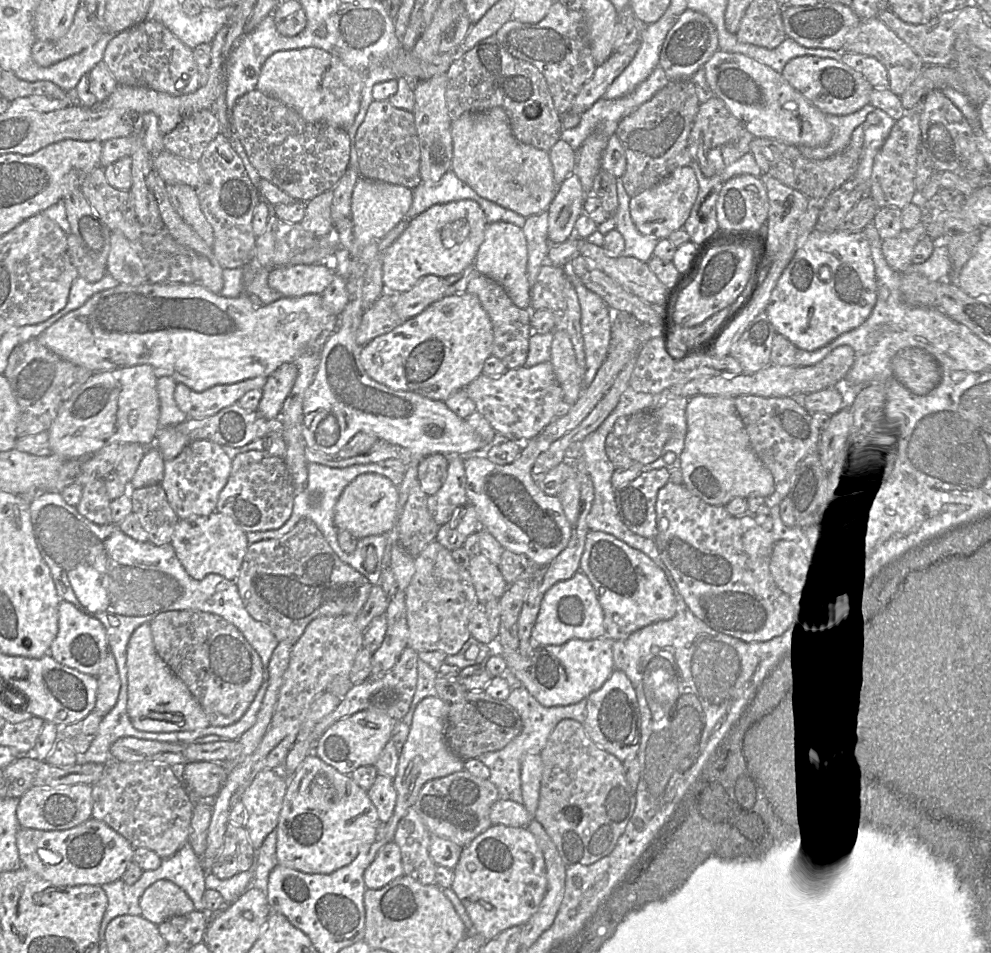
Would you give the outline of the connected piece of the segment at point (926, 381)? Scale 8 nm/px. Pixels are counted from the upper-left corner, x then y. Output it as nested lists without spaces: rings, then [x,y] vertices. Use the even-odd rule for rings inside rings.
[[[904,348],[891,361],[893,377],[911,393],[923,396],[932,391],[941,380],[935,358],[920,348]]]

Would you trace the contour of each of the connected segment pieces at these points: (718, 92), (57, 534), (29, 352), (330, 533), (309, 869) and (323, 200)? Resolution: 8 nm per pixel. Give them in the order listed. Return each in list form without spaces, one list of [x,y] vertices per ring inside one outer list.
[[[717,50],[712,57],[703,65],[703,68],[705,70],[705,76],[707,83],[711,89],[711,93],[713,96],[718,97],[721,99],[730,113],[737,118],[745,127],[745,129],[750,132],[754,137],[760,137],[760,138],[770,138],[774,140],[778,140],[781,142],[784,142],[786,144],[790,145],[796,145],[796,146],[806,146],[806,147],[821,147],[825,146],[829,143],[831,137],[832,137],[832,128],[830,124],[826,120],[826,115],[832,115],[832,114],[824,114],[820,109],[818,109],[816,106],[814,106],[809,100],[807,100],[798,90],[796,90],[794,87],[792,87],[788,81],[782,77],[781,73],[777,73],[772,68],[759,63],[758,61],[747,57],[740,53],[729,53],[729,52],[723,52],[721,50]]]
[[[58,491],[39,493],[30,502],[30,517],[37,548],[50,569],[58,596],[102,623],[120,679],[116,704],[102,718],[96,737],[88,750],[77,756],[77,763],[110,762],[110,747],[120,738],[156,740],[157,733],[135,729],[127,714],[127,645],[140,625],[160,613],[195,610],[221,616],[237,627],[257,652],[267,681],[269,661],[279,641],[267,625],[249,615],[235,581],[213,573],[202,580],[191,578],[171,543],[156,546],[138,542],[124,534],[119,525],[94,524],[68,505]]]
[[[36,339],[16,346],[8,357],[4,374],[19,406],[19,418],[16,427],[17,438],[47,432],[57,416],[61,405],[83,385],[93,373],[73,364]]]
[[[309,463],[308,479],[305,488],[295,489],[293,509],[290,518],[284,525],[282,525],[278,529],[247,533],[249,544],[256,543],[265,539],[280,538],[290,532],[301,519],[307,518],[315,523],[317,528],[322,533],[324,539],[335,552],[335,554],[339,557],[339,559],[342,560],[344,563],[350,565],[362,575],[364,575],[365,573],[365,553],[363,549],[367,546],[373,546],[375,548],[376,565],[379,565],[379,567],[381,567],[386,546],[388,544],[392,544],[392,542],[397,542],[397,522],[395,528],[388,533],[367,536],[365,538],[359,539],[354,551],[351,553],[346,553],[341,549],[338,542],[338,530],[334,524],[334,509],[342,491],[357,476],[365,473],[376,473],[385,476],[386,478],[390,479],[397,488],[401,485],[404,479],[403,473],[398,473],[391,468],[382,466],[379,463],[353,465],[346,468],[332,468],[322,464]]]
[[[313,752],[289,778],[276,829],[278,865],[308,874],[331,874],[349,865],[362,851],[370,847],[377,838],[379,825],[378,812],[368,796],[368,791],[357,785],[350,775],[340,773]]]
[[[327,190],[306,203],[304,218],[300,222],[307,232],[322,237],[334,228],[331,217],[333,190]]]

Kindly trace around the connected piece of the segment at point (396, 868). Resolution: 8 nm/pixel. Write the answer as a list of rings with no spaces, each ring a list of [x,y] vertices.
[[[391,841],[384,845],[364,873],[367,889],[379,890],[404,875],[399,846]]]

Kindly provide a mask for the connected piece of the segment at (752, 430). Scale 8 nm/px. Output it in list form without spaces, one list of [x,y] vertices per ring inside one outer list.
[[[741,395],[735,398],[735,407],[748,434],[754,451],[773,475],[775,491],[766,497],[773,504],[778,504],[788,495],[791,480],[799,462],[805,455],[818,446],[821,429],[812,419],[801,403],[801,397],[762,397],[755,395]]]

